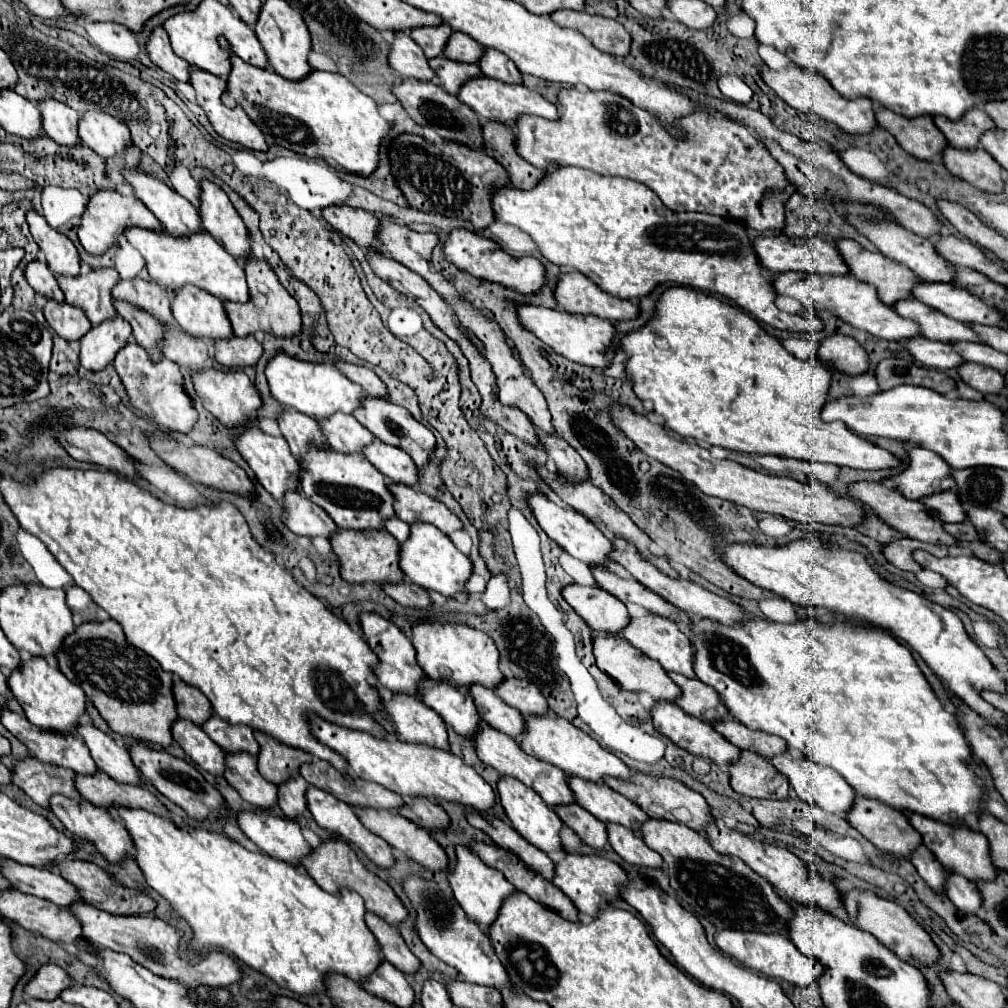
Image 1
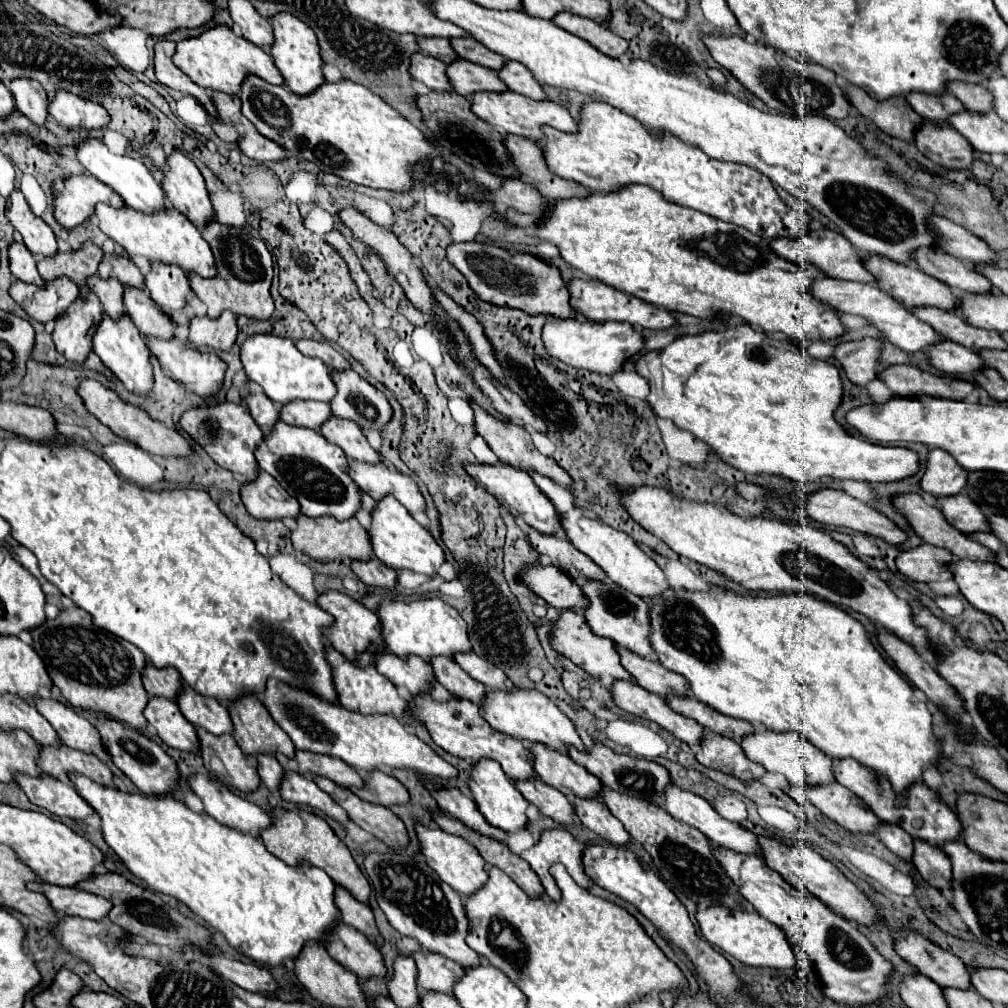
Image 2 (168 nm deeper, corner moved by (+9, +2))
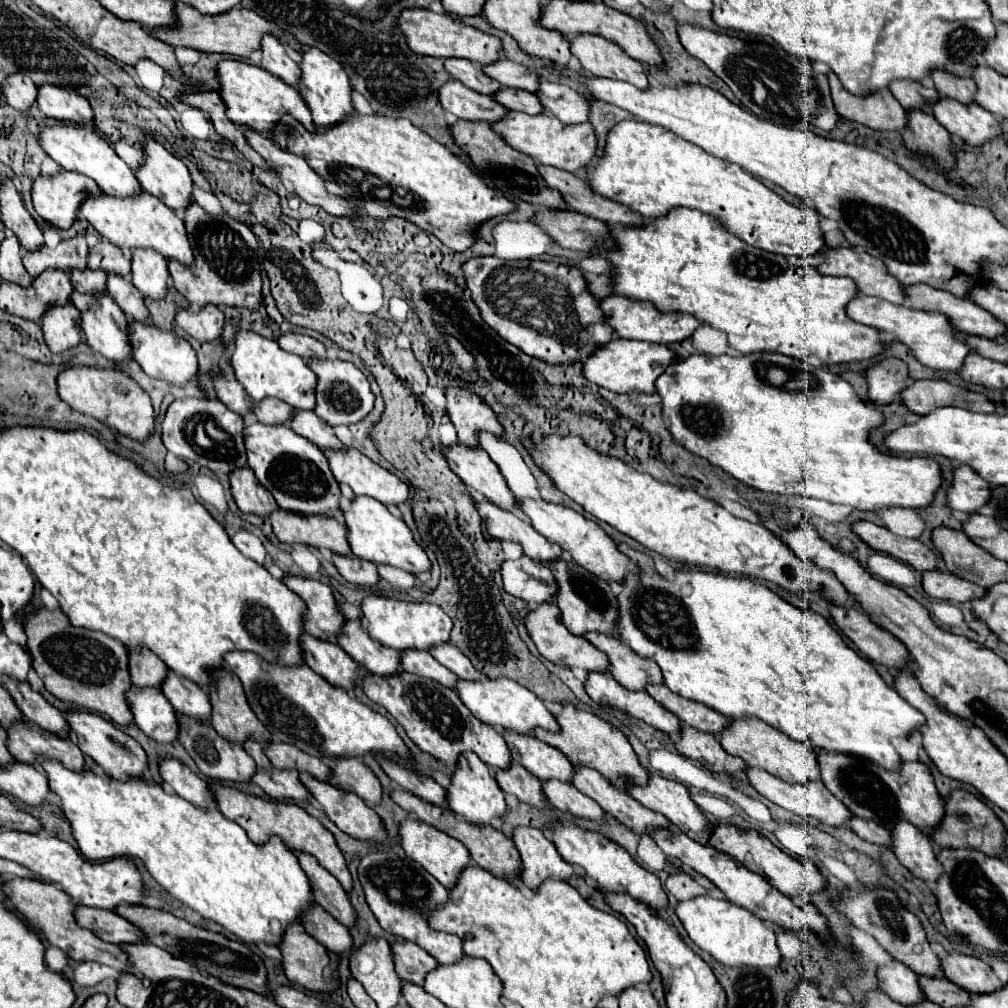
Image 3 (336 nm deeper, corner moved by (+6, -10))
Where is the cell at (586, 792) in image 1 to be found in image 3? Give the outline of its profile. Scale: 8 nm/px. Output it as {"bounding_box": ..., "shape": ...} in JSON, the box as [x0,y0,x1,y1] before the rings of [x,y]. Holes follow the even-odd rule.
{"bounding_box":[502,730,572,782],"shape":[[[502,730],[502,736],[510,748],[512,760],[518,762],[532,772],[542,782],[556,778],[562,782],[572,780],[572,764],[570,760],[550,744],[540,742],[532,734],[516,734],[512,730]]]}

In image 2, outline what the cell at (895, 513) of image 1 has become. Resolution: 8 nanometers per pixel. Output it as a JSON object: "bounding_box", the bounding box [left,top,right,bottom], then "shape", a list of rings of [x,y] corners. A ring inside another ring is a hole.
{"bounding_box":[891,494,995,560],"shape":[[[895,494],[895,496],[891,498],[891,502],[893,502],[893,506],[907,518],[907,522],[911,524],[911,528],[915,530],[915,534],[917,534],[923,542],[927,542],[927,544],[931,544],[931,546],[937,546],[937,548],[945,548],[945,550],[949,550],[949,552],[951,552],[953,556],[957,556],[957,558],[995,560],[995,556],[993,556],[985,546],[981,546],[979,542],[973,542],[969,536],[965,536],[963,532],[959,532],[959,530],[955,530],[951,524],[947,524],[947,520],[943,518],[943,514],[941,514],[937,508],[925,504],[925,500],[921,498],[921,494]]]}

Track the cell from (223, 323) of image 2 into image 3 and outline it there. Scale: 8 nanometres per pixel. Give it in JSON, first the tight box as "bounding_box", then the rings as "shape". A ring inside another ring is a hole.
{"bounding_box":[176,304,224,342],"shape":[[[206,304],[200,310],[186,310],[178,308],[176,312],[176,324],[186,330],[190,336],[194,336],[200,342],[212,342],[220,336],[224,326],[224,314],[218,306]]]}

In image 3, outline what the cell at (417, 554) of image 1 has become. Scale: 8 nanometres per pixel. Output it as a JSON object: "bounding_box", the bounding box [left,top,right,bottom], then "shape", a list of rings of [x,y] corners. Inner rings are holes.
{"bounding_box":[342,496,430,574],"shape":[[[354,496],[350,508],[342,510],[342,516],[348,528],[348,544],[354,556],[370,560],[374,564],[390,564],[410,574],[430,570],[430,560],[424,554],[424,550],[414,542],[414,536],[408,530],[408,526],[400,518],[392,516],[382,502],[370,496]]]}

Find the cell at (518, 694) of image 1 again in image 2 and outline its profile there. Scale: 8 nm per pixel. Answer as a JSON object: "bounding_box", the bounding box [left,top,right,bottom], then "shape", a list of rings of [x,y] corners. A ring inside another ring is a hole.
{"bounding_box":[455,652,513,692],"shape":[[[465,652],[461,656],[457,656],[455,660],[473,680],[485,684],[489,690],[503,690],[509,692],[513,690],[513,684],[509,682],[509,678],[505,676],[505,672],[501,672],[501,668],[489,664],[487,660],[479,658],[473,652]]]}

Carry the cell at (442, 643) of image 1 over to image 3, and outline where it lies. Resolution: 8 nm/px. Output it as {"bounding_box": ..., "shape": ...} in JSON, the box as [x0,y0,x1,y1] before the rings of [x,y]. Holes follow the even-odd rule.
{"bounding_box":[362,594,452,650],"shape":[[[370,594],[362,600],[362,614],[368,620],[368,634],[386,648],[394,650],[406,650],[406,648],[428,650],[436,644],[448,642],[452,630],[452,620],[446,616],[446,612],[440,606],[428,602],[402,602]]]}

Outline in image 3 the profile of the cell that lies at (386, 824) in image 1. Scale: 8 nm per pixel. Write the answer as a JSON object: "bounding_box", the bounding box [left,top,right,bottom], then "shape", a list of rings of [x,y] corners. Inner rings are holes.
{"bounding_box":[300,772,384,840],"shape":[[[300,772],[300,782],[342,832],[358,840],[384,840],[380,818],[354,792],[344,792],[328,782],[320,782],[308,772]]]}

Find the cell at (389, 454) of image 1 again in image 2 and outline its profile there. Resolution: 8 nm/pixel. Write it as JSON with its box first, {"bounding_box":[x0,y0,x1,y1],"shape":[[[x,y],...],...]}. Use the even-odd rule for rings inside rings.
{"bounding_box":[321,418,381,464],"shape":[[[333,418],[333,420],[329,420],[329,424],[325,424],[321,434],[329,442],[341,446],[343,452],[347,454],[347,458],[351,458],[351,460],[369,462],[369,464],[381,462],[381,454],[369,444],[363,430],[357,424],[353,424],[351,420]]]}

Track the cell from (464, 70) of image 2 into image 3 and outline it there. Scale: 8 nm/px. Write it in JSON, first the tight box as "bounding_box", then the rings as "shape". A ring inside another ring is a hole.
{"bounding_box":[494,88,544,116],"shape":[[[504,88],[502,92],[498,92],[494,96],[494,100],[508,110],[524,112],[524,114],[530,114],[530,116],[542,114],[542,110],[544,110],[540,100],[534,94],[530,94],[526,90],[518,90],[518,88]]]}

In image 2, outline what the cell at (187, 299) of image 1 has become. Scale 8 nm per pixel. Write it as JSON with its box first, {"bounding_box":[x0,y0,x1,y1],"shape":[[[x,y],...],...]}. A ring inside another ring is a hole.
{"bounding_box":[145,264,193,312],"shape":[[[153,264],[151,274],[145,276],[145,288],[149,290],[153,302],[165,312],[181,310],[189,304],[189,296],[193,296],[189,276],[181,272],[181,268],[171,264]]]}

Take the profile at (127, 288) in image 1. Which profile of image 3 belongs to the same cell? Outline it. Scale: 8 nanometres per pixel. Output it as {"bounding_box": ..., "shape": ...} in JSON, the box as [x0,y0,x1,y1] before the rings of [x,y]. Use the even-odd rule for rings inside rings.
{"bounding_box":[88,240,130,276],"shape":[[[100,240],[96,246],[92,246],[88,250],[88,268],[90,270],[104,270],[104,272],[116,272],[120,276],[128,276],[128,268],[130,268],[130,260],[126,258],[126,254],[116,248],[112,242],[108,240]]]}

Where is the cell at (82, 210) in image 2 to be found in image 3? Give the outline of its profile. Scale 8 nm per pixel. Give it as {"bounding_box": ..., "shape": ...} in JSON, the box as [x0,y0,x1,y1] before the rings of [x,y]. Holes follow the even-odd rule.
{"bounding_box":[32,170,100,230],"shape":[[[62,170],[54,176],[38,176],[32,182],[32,204],[48,224],[68,230],[84,198],[98,192],[100,188],[88,176]]]}

